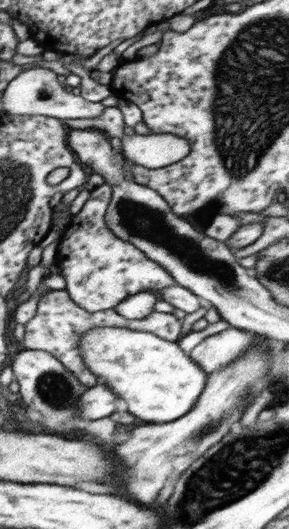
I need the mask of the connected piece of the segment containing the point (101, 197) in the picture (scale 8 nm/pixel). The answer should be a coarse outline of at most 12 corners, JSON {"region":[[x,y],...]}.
{"region":[[111,184],[91,190],[59,239],[65,290],[90,313],[175,278],[119,239]]}

